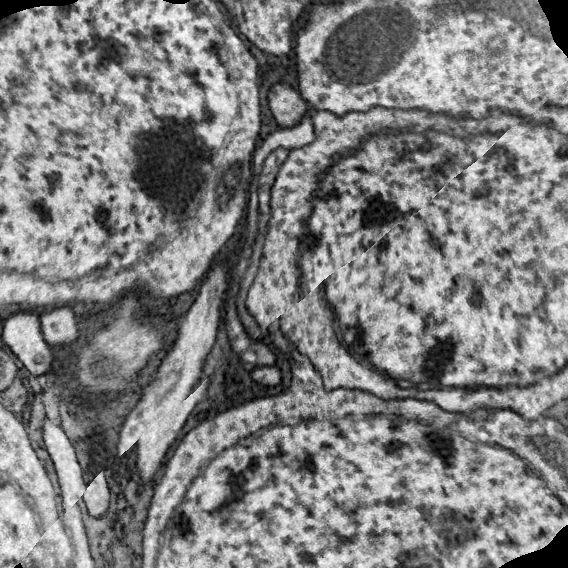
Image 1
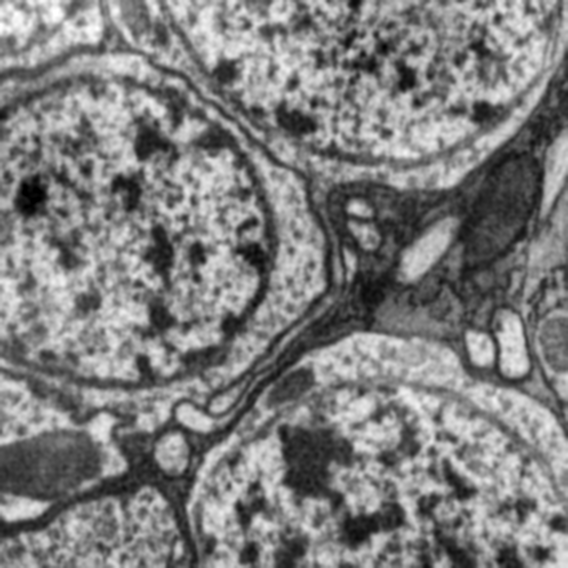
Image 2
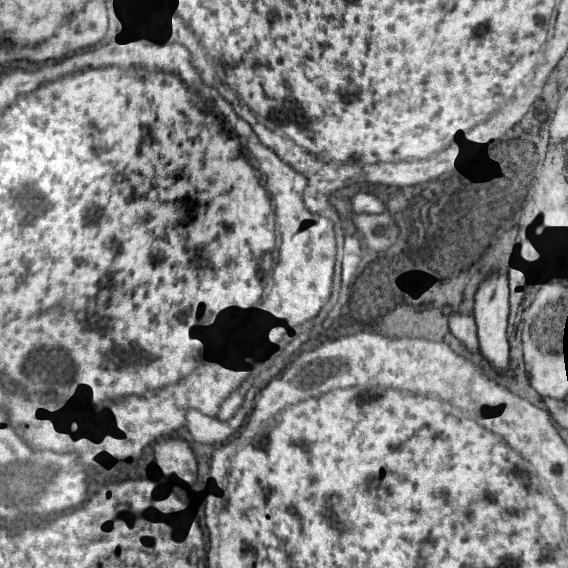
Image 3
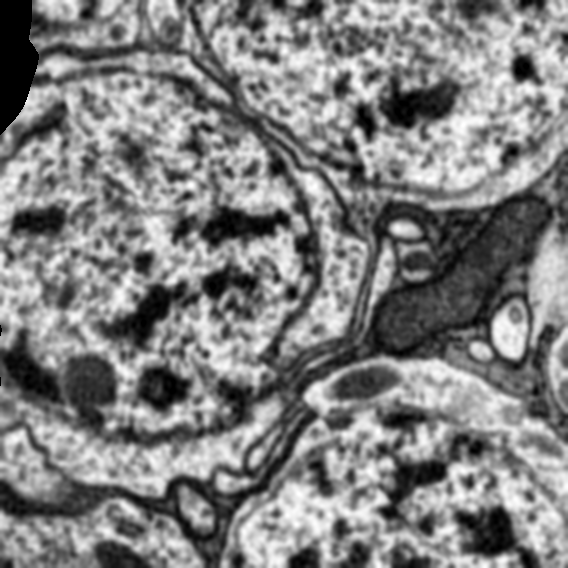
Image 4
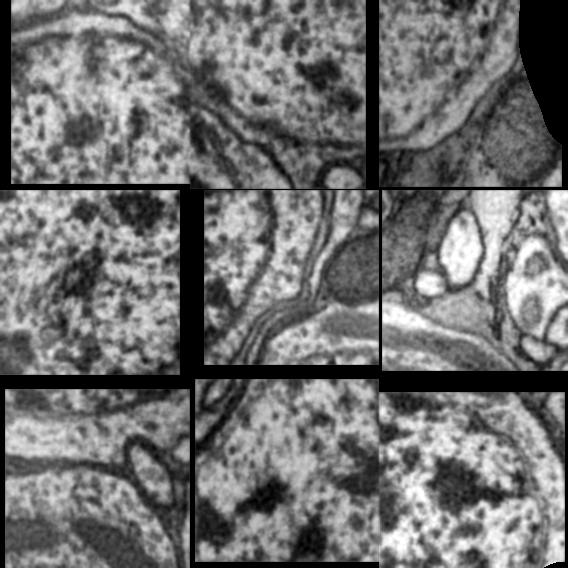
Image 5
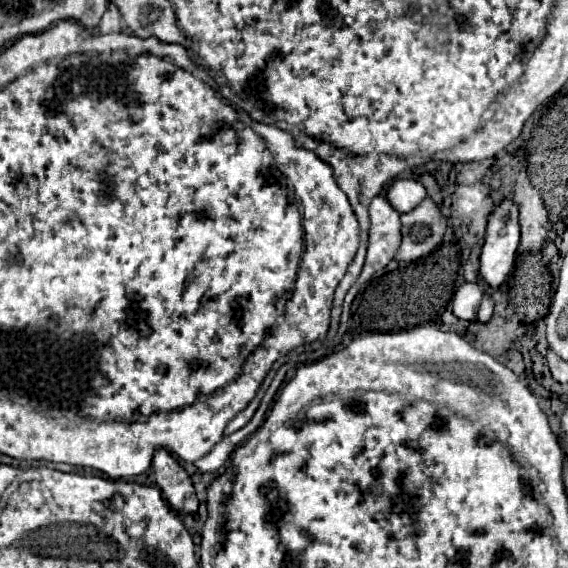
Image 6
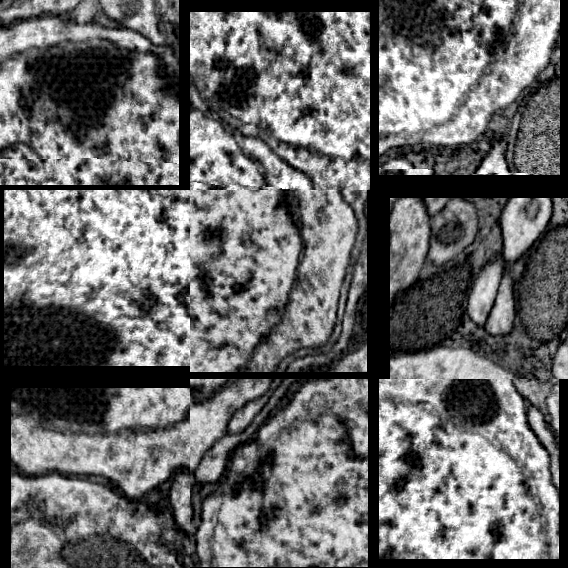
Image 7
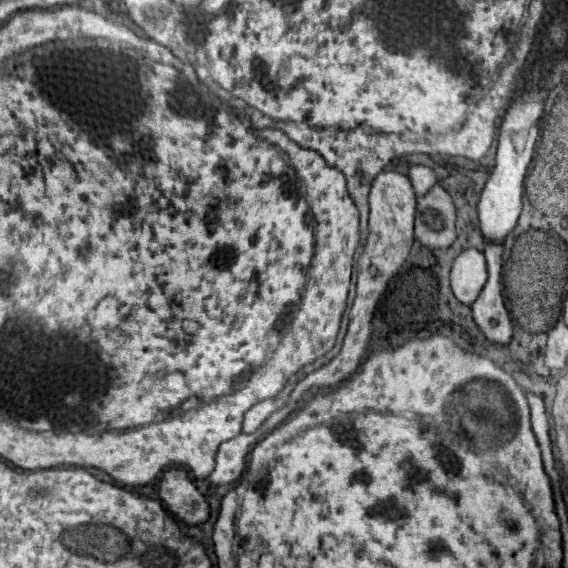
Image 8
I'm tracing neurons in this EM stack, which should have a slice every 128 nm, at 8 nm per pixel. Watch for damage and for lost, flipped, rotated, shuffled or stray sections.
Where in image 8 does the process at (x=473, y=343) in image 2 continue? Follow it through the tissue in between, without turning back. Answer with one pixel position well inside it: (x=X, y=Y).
(x=470, y=274)

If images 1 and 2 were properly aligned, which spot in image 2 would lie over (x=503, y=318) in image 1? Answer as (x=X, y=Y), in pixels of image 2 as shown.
(x=111, y=153)

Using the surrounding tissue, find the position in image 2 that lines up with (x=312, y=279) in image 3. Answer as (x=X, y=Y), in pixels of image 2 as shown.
(x=315, y=281)

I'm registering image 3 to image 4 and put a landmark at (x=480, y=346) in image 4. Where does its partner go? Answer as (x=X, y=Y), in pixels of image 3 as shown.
(x=459, y=313)

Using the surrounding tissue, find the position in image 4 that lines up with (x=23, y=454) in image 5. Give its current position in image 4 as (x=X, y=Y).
(x=70, y=481)

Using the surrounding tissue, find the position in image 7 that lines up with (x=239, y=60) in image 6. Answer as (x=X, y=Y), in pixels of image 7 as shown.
(x=221, y=73)

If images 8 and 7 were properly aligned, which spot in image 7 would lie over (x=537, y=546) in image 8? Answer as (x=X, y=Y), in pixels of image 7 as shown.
(x=528, y=516)

